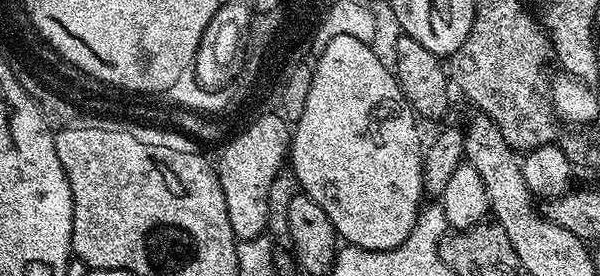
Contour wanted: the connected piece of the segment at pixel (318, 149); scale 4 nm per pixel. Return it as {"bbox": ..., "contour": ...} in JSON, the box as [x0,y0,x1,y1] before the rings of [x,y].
{"bbox":[288,35,424,251],"contour":[[[336,35],[336,39],[332,39],[332,43],[324,47],[323,54],[315,63],[312,87],[308,87],[308,103],[304,103],[304,115],[300,115],[298,124],[292,129],[288,161],[296,175],[301,192],[316,203],[320,203],[320,207],[324,207],[324,215],[332,219],[332,227],[345,244],[364,247],[368,251],[388,251],[400,247],[400,243],[408,239],[412,227],[418,221],[419,212],[423,208],[422,154],[424,145],[423,142],[418,142],[417,123],[419,122],[416,120],[412,106],[407,103],[406,97],[402,94],[402,88],[398,86],[398,78],[388,68],[387,62],[385,65],[370,48],[367,42],[356,39],[352,35]]]}

